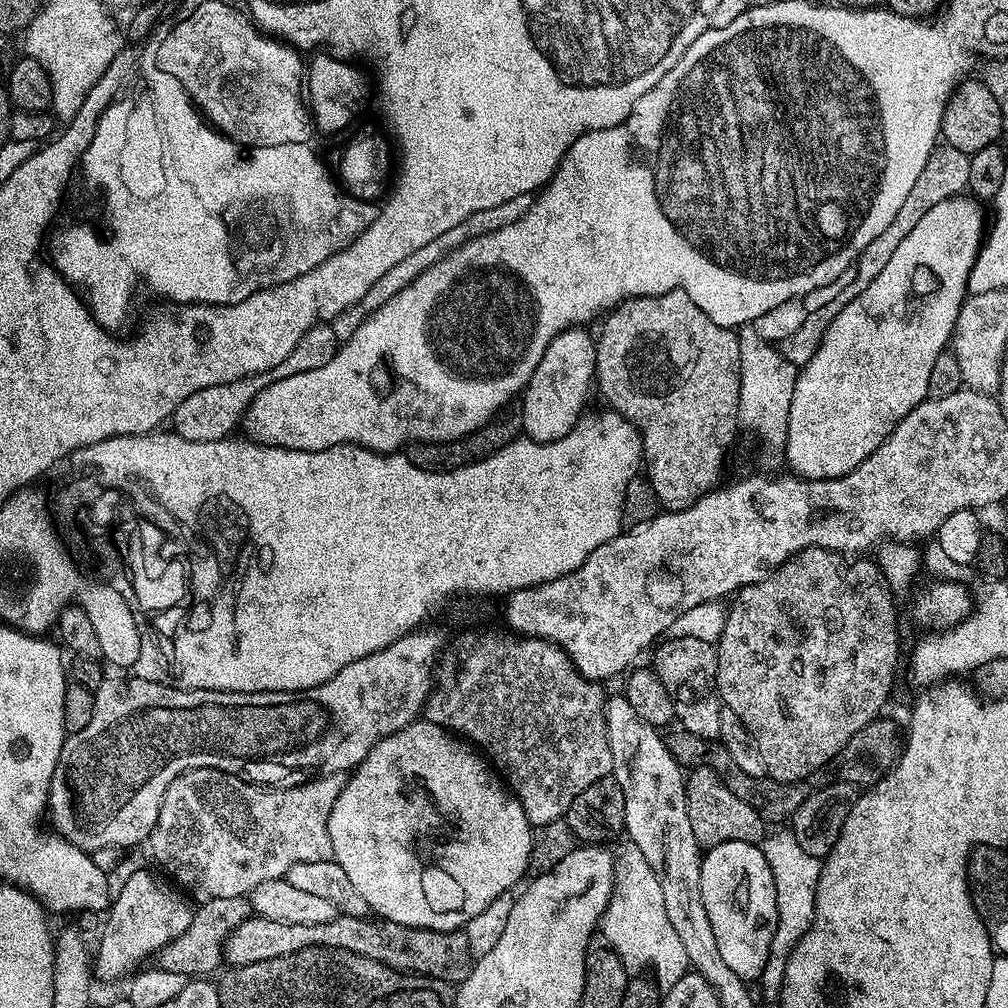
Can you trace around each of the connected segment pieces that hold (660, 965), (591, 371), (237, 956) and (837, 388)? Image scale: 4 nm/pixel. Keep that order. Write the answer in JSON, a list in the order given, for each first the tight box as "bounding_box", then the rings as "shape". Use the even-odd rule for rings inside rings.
[{"bounding_box":[598,847,690,990],"shape":[[[627,847],[615,857],[612,896],[600,917],[598,928],[609,946],[620,955],[629,973],[643,973],[640,971],[648,964],[657,989],[665,990],[674,986],[689,971],[690,965],[678,934],[674,934],[674,926],[670,926],[670,918],[666,918],[662,886],[658,886],[658,878],[654,870],[650,870],[650,862],[642,858],[642,850]]]},{"bounding_box":[520,326,596,444],"shape":[[[580,326],[559,332],[522,393],[524,404],[520,408],[520,423],[523,435],[539,444],[549,444],[570,434],[585,415],[584,403],[588,400],[588,387],[593,387],[595,374],[596,340],[593,333],[591,336]]]},{"bounding_box":[224,915,474,982],"shape":[[[249,915],[242,926],[238,926],[228,936],[224,944],[224,960],[232,966],[253,964],[270,958],[282,958],[302,950],[306,944],[316,940],[344,944],[345,947],[366,952],[370,956],[380,956],[391,961],[396,967],[419,968],[421,972],[446,976],[454,982],[464,979],[474,957],[468,950],[468,939],[463,931],[439,932],[429,928],[415,928],[383,918],[361,918],[341,915],[325,924],[291,924],[290,922],[270,922],[270,918]]]},{"bounding_box":[784,194,986,480],"shape":[[[961,194],[950,197],[946,202],[938,202],[938,206],[926,210],[926,214],[922,214],[922,218],[918,218],[918,226],[914,226],[914,230],[910,230],[910,234],[906,234],[906,238],[902,238],[902,242],[898,242],[898,250],[894,250],[894,254],[890,254],[890,262],[886,262],[886,266],[882,266],[882,274],[878,274],[878,278],[874,278],[874,282],[870,282],[870,286],[866,286],[866,290],[862,290],[862,294],[858,294],[858,298],[847,301],[843,305],[844,309],[836,317],[833,315],[829,319],[828,329],[820,339],[820,345],[814,358],[810,358],[810,362],[806,362],[799,369],[797,384],[794,386],[794,394],[790,401],[788,437],[785,440],[784,454],[787,467],[800,479],[836,480],[840,476],[850,474],[863,460],[870,458],[870,454],[874,454],[874,450],[878,450],[878,446],[882,446],[885,438],[895,430],[902,418],[906,418],[906,414],[910,414],[910,410],[917,408],[923,400],[929,399],[927,386],[929,385],[930,370],[934,367],[935,359],[949,347],[952,329],[956,327],[956,318],[960,313],[960,305],[964,303],[966,293],[969,291],[968,276],[971,274],[976,257],[981,250],[982,237],[986,232],[984,212],[980,208],[983,208],[981,201],[971,195]]]}]

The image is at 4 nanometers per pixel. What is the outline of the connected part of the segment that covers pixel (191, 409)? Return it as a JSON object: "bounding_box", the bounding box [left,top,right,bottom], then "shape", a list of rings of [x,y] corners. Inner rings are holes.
{"bounding_box":[171,322,338,442],"shape":[[[328,322],[313,324],[310,331],[302,334],[296,349],[278,366],[271,368],[269,372],[259,372],[257,376],[244,376],[241,380],[235,380],[229,384],[206,386],[206,390],[190,392],[187,398],[181,400],[177,408],[172,410],[171,431],[175,435],[194,442],[210,442],[231,437],[235,433],[232,431],[238,428],[238,425],[243,421],[245,412],[254,402],[254,398],[258,398],[258,394],[262,394],[262,390],[266,390],[282,378],[302,374],[306,370],[314,370],[318,366],[330,362],[330,358],[338,347],[336,332],[332,327],[333,325]]]}

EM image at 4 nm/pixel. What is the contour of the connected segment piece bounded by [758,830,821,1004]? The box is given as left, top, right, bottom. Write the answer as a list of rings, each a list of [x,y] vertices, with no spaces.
[[[790,830],[769,831],[762,841],[762,847],[766,862],[770,866],[770,874],[774,874],[778,922],[776,923],[776,933],[772,939],[772,953],[768,955],[768,961],[760,975],[758,987],[760,987],[763,998],[774,1004],[779,1001],[788,955],[792,952],[792,947],[804,937],[814,918],[814,902],[816,901],[816,887],[820,877],[821,861],[815,856],[806,854],[806,850],[802,850],[798,838],[794,838],[794,834]]]

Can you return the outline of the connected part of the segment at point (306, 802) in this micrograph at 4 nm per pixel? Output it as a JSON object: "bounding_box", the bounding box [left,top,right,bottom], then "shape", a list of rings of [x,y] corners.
{"bounding_box":[150,768,345,902],"shape":[[[191,768],[189,772],[183,772],[178,778],[174,778],[174,782],[170,782],[170,786],[162,798],[162,806],[158,810],[158,822],[154,826],[150,837],[153,858],[173,876],[171,879],[177,885],[179,885],[178,883],[181,884],[179,887],[185,893],[192,892],[193,897],[191,896],[191,899],[196,902],[213,900],[214,898],[244,896],[245,894],[251,893],[252,889],[256,888],[262,882],[287,877],[290,866],[294,866],[298,862],[322,862],[323,860],[333,859],[332,843],[330,842],[330,834],[328,833],[328,819],[330,818],[330,810],[334,806],[338,794],[344,788],[345,777],[340,774],[334,776],[320,774],[315,778],[305,780],[308,780],[305,784],[296,784],[293,788],[280,788],[281,786],[261,786],[239,776],[234,776],[231,772],[219,768]]]}

